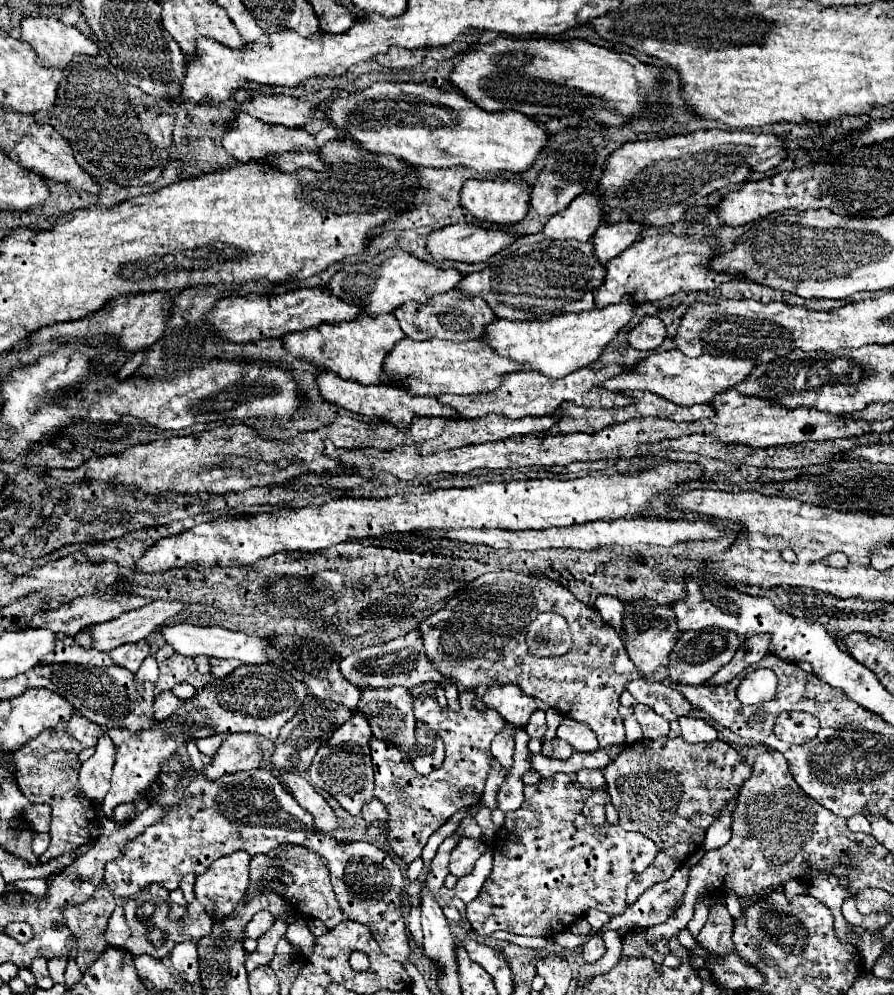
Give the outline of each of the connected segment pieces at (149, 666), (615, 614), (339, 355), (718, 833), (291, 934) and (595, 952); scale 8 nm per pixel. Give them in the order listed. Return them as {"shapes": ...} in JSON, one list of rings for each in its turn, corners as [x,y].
{"shapes":[[[[150,655],[150,657],[146,657],[144,663],[140,665],[140,669],[138,669],[138,673],[136,673],[136,681],[140,681],[140,683],[144,683],[144,681],[156,683],[156,679],[158,679],[158,665],[156,665],[154,657]]],[[[600,595],[600,597],[594,601],[592,607],[594,607],[594,609],[600,613],[600,617],[602,617],[606,623],[610,623],[610,625],[620,633],[620,637],[624,639],[624,633],[622,633],[622,629],[620,629],[622,617],[624,617],[624,603],[618,601],[618,599],[612,597],[612,595]]],[[[360,315],[354,321],[340,323],[340,325],[320,325],[320,327],[310,327],[300,333],[290,333],[282,337],[288,351],[300,359],[308,359],[318,363],[320,367],[326,367],[332,373],[338,373],[340,377],[360,381],[364,385],[372,383],[390,383],[392,377],[384,371],[384,357],[394,349],[394,345],[404,339],[404,333],[398,325],[398,321],[388,315]]],[[[736,799],[726,803],[726,809],[722,811],[722,815],[714,821],[712,829],[706,831],[706,841],[704,841],[704,847],[702,847],[704,851],[712,851],[712,849],[718,849],[718,847],[728,843],[728,839],[730,839],[730,823],[732,823],[730,817],[732,817],[734,809],[736,809]]],[[[299,919],[297,922],[289,924],[286,937],[299,953],[308,953],[308,949],[312,949],[314,935],[306,927],[306,921],[304,919]]],[[[592,935],[592,939],[582,945],[582,957],[586,963],[594,963],[604,955],[604,941],[600,941],[600,935]]]]}

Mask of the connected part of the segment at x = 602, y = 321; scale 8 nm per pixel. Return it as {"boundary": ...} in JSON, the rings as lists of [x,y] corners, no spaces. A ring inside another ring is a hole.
{"boundary":[[[626,295],[620,303],[608,305],[602,309],[590,309],[580,313],[564,313],[560,317],[552,317],[548,321],[508,321],[498,319],[486,327],[484,341],[496,349],[502,357],[512,361],[524,361],[532,365],[534,371],[540,371],[548,377],[564,377],[580,367],[588,367],[598,361],[604,347],[618,335],[622,327],[626,327],[634,317],[636,301]]]}

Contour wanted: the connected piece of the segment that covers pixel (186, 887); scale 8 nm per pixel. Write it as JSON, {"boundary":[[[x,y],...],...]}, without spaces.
{"boundary":[[[184,875],[182,881],[180,881],[180,889],[182,889],[186,901],[194,899],[194,879],[196,879],[194,875]]]}

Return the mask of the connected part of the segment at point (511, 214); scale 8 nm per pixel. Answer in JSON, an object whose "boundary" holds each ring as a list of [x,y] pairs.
{"boundary":[[[468,179],[460,191],[460,205],[480,221],[490,221],[492,225],[512,225],[526,217],[530,191],[530,185],[518,179]]]}

